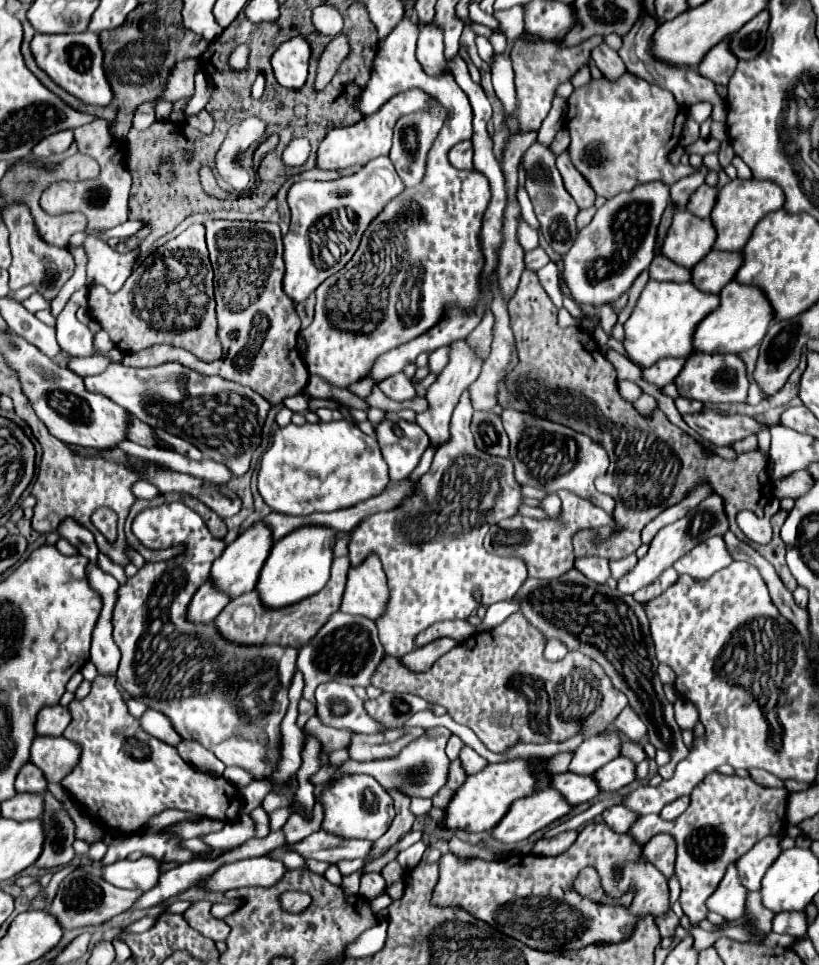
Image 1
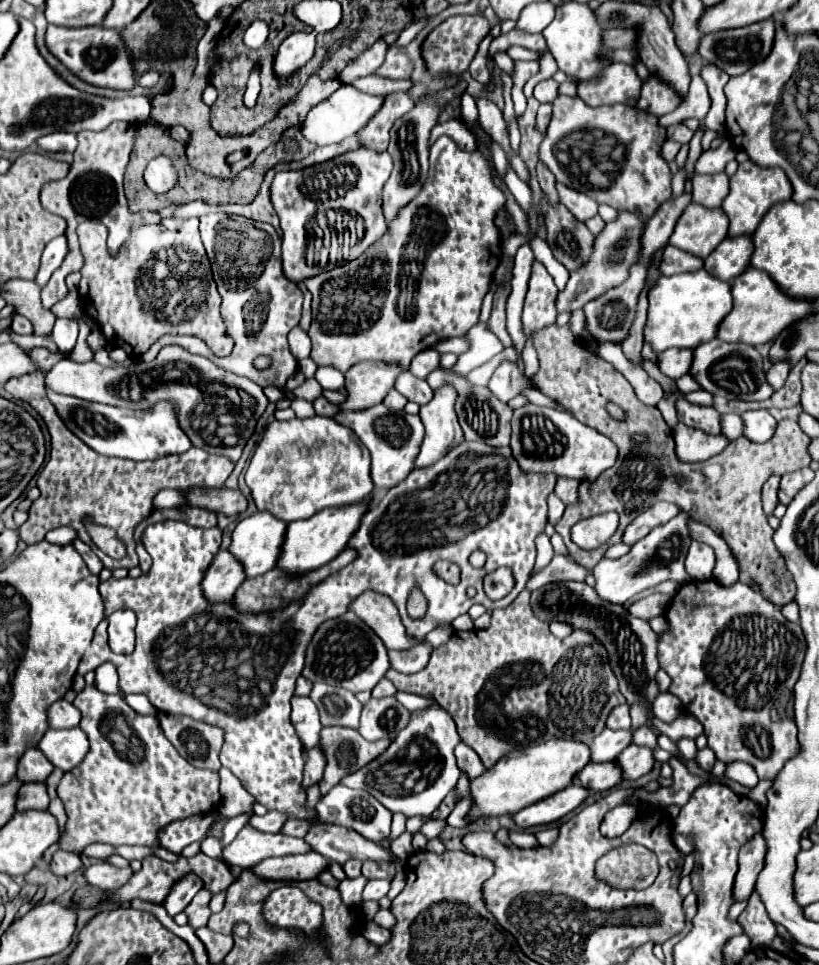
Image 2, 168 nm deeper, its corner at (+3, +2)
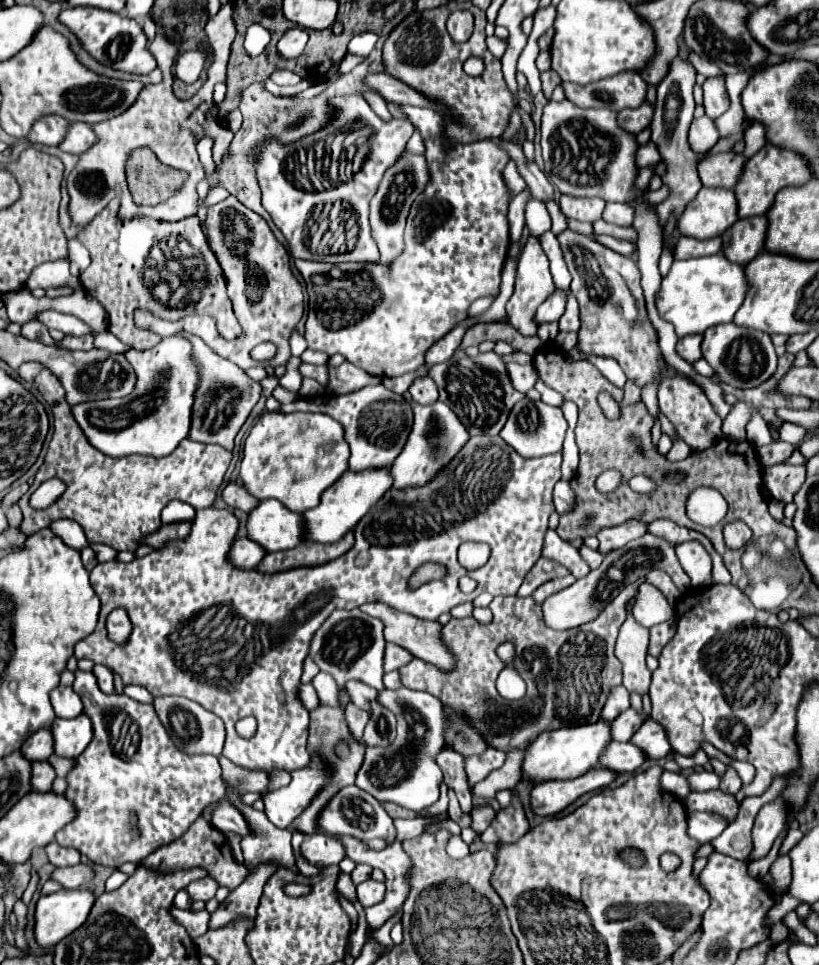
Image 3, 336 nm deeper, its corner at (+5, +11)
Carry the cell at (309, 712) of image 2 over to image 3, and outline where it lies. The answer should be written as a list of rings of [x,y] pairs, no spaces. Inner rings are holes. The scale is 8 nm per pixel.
[[[311,683],[299,687],[299,699],[305,705],[305,709],[309,709],[309,711],[313,711],[313,707],[317,707],[317,703],[319,703],[317,693],[315,693],[315,689],[313,689]]]

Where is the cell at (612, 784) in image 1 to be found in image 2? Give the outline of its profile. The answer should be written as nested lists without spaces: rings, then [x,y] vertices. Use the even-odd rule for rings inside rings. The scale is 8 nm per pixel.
[[[631,744],[629,748],[625,748],[619,754],[617,762],[623,764],[625,780],[637,780],[637,778],[645,776],[647,772],[651,772],[651,768],[655,764],[655,758],[653,758],[653,750],[651,748]]]

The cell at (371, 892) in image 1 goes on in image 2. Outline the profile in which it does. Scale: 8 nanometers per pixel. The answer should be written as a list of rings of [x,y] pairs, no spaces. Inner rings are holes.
[[[371,880],[363,890],[363,900],[381,900],[389,892],[387,880]]]

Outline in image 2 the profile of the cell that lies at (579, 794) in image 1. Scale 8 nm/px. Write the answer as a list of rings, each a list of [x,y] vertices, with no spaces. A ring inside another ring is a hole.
[[[603,762],[603,764],[587,764],[583,772],[577,776],[581,784],[593,792],[607,792],[623,782],[623,770],[615,762]]]

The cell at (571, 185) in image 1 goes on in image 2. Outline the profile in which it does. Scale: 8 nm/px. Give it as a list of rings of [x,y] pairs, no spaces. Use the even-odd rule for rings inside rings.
[[[557,184],[557,192],[559,192],[563,206],[575,216],[575,220],[587,222],[589,218],[593,218],[597,214],[599,204],[595,200],[591,200],[589,196],[583,196],[581,192],[575,192],[571,188],[563,188],[563,184]]]

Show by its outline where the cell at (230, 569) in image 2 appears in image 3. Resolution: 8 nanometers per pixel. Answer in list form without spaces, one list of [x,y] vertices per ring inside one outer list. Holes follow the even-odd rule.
[[[243,537],[243,539],[237,539],[229,549],[229,563],[233,563],[233,567],[241,567],[243,571],[255,569],[257,563],[263,559],[263,555],[265,555],[263,547]]]

